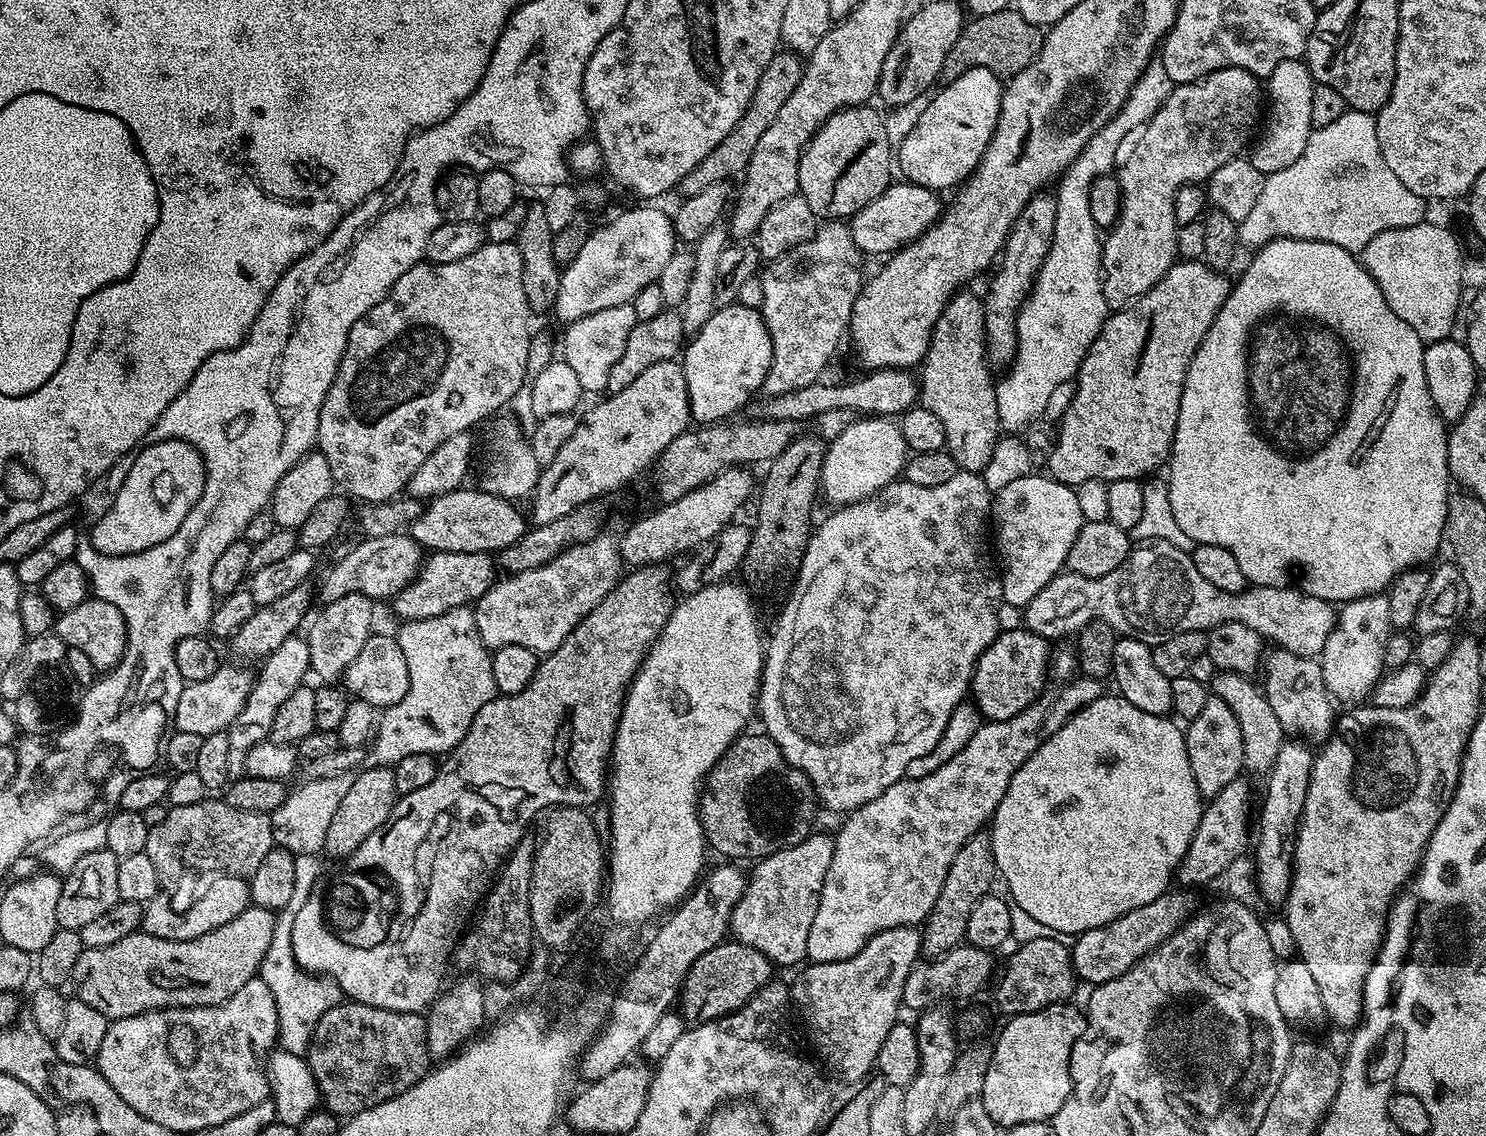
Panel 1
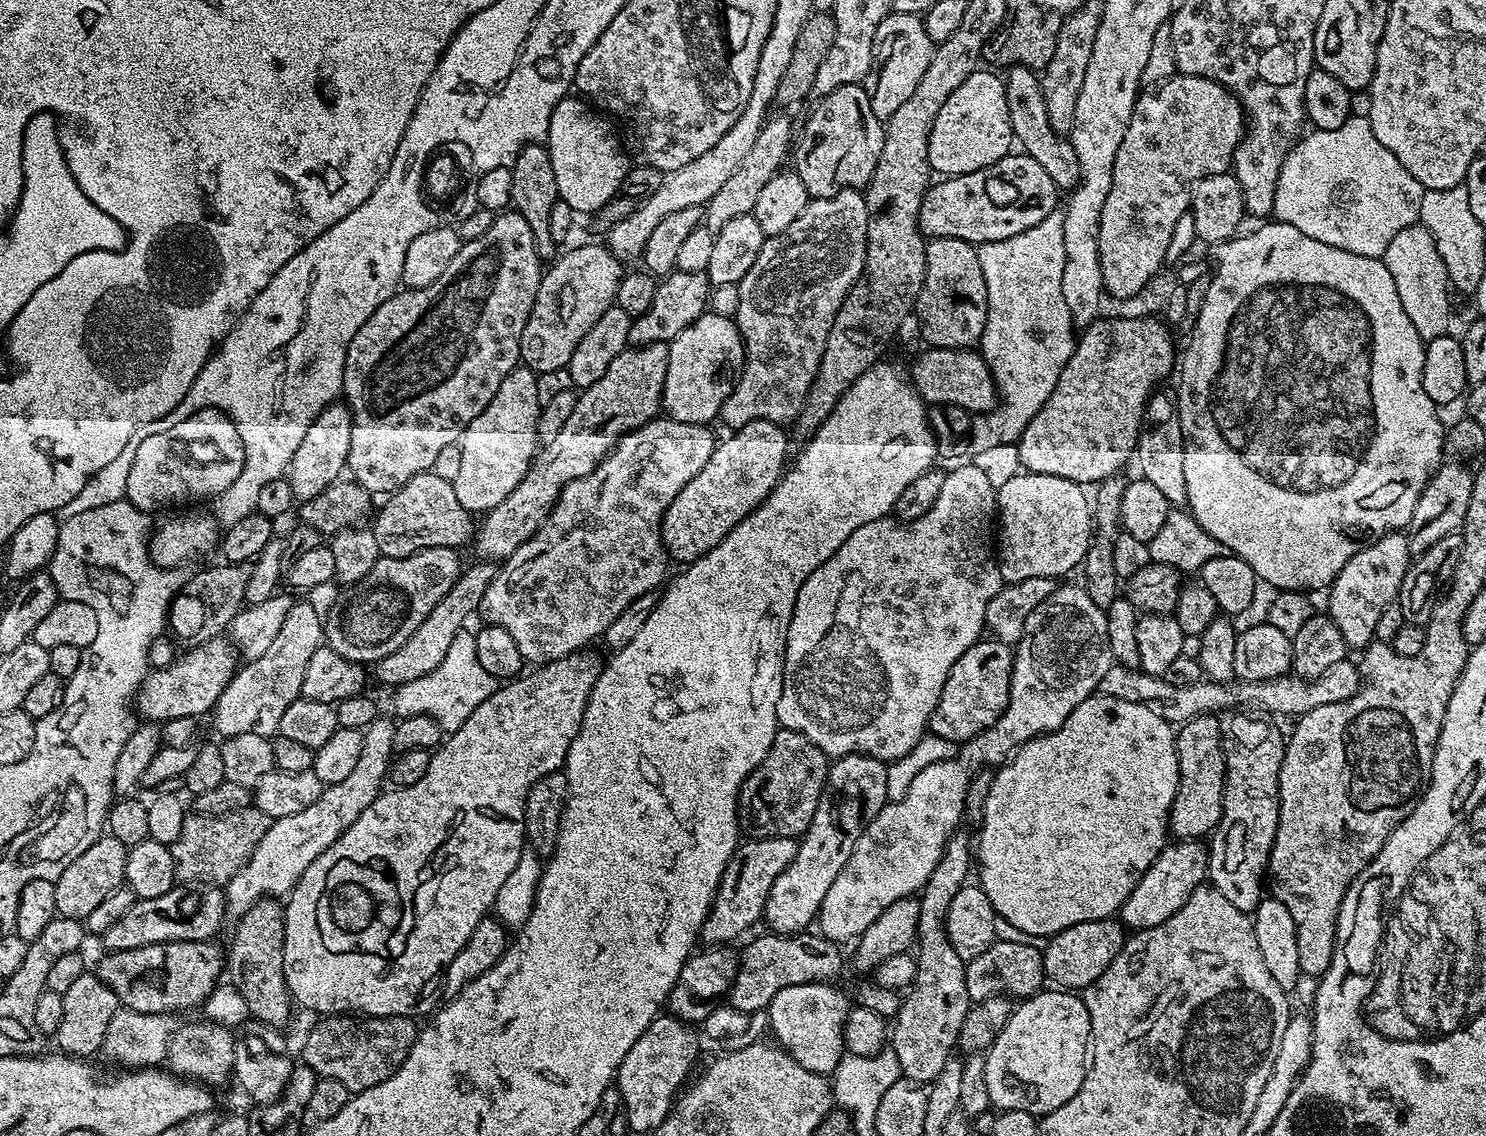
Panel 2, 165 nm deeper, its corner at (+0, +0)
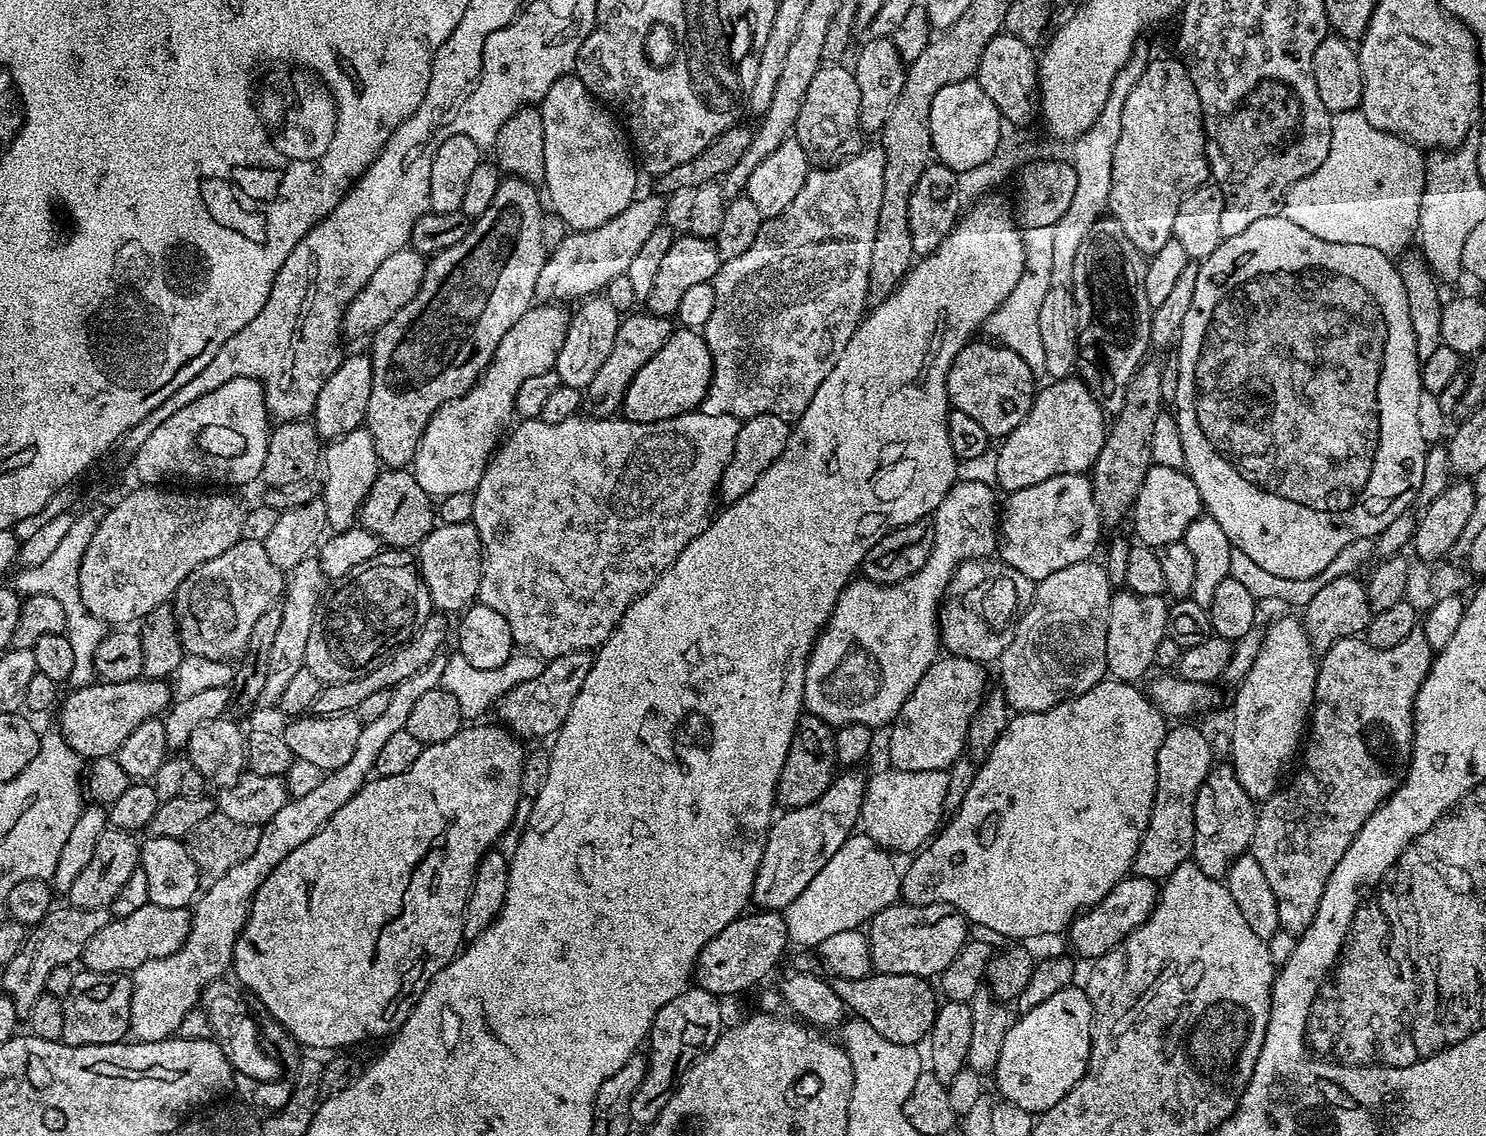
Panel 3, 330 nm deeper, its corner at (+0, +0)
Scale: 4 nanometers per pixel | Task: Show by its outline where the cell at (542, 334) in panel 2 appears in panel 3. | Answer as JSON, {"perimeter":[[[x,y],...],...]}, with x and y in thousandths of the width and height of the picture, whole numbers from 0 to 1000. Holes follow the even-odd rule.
{"perimeter":[[[363,266],[355,271],[354,276],[341,290],[338,301],[335,301],[335,308],[332,308],[331,320],[320,340],[313,349],[300,354],[289,368],[280,394],[280,404],[276,409],[281,428],[284,428],[288,437],[295,438],[320,433],[331,399],[343,376],[342,369],[345,369],[349,340],[351,340],[354,333],[359,333],[359,329],[373,325],[384,281],[383,272],[380,271],[382,270],[374,266]]]}

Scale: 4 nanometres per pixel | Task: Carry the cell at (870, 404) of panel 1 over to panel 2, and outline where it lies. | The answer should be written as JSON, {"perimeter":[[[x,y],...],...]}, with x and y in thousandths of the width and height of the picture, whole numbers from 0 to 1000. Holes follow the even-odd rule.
{"perimeter":[[[627,305],[622,305],[621,308],[622,310],[614,320],[612,337],[622,357],[641,356],[642,357],[647,357],[650,362],[655,364],[667,363],[670,358],[672,355],[670,337],[666,329],[665,320],[662,318],[659,309],[653,306],[628,306]]]}

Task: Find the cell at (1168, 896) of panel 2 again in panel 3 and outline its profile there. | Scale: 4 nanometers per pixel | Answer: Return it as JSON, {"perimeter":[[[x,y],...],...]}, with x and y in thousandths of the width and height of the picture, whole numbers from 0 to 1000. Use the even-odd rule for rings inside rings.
{"perimeter":[[[764,769],[757,771],[751,777],[750,783],[747,783],[747,787],[744,787],[744,790],[742,790],[742,794],[739,794],[735,799],[729,800],[719,814],[717,825],[719,824],[719,829],[721,830],[721,837],[725,842],[730,842],[732,847],[737,846],[738,842],[750,836],[750,833],[756,828],[766,813],[771,812],[771,808],[774,808],[774,805],[778,800],[779,795],[779,776]]]}

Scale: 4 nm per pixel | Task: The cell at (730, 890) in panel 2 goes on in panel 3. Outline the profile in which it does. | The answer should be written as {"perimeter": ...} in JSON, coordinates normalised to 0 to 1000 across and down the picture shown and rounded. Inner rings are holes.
{"perimeter":[[[568,678],[560,691],[545,710],[531,711],[520,721],[517,740],[513,748],[513,759],[507,773],[505,795],[511,801],[528,801],[540,783],[544,780],[548,769],[564,752],[564,748],[577,732],[583,693],[582,680]]]}

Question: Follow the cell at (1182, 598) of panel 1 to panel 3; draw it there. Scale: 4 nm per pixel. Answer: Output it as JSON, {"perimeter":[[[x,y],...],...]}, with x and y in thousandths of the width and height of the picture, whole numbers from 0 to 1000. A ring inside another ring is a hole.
{"perimeter":[[[663,491],[661,493],[651,493],[641,505],[635,521],[633,533],[633,566],[636,575],[653,579],[660,583],[672,582],[674,576],[680,569],[682,562],[684,549],[689,541],[690,537],[694,532],[696,512],[690,509],[690,505],[685,505],[682,498],[676,496],[672,491]]]}

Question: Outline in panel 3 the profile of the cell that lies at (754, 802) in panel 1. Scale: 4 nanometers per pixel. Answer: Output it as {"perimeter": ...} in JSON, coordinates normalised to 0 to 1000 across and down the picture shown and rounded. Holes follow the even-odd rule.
{"perimeter":[[[546,629],[539,629],[522,693],[522,703],[526,712],[545,710],[545,706],[556,699],[564,680],[562,648],[561,638],[556,636],[553,632]]]}

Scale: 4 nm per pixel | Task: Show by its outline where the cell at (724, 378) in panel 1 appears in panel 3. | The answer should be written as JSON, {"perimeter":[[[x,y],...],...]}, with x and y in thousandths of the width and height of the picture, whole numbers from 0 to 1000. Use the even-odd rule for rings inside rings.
{"perimeter":[[[456,288],[448,298],[445,308],[427,329],[420,348],[419,369],[427,371],[443,371],[470,360],[479,335],[479,313],[473,295],[467,289]]]}

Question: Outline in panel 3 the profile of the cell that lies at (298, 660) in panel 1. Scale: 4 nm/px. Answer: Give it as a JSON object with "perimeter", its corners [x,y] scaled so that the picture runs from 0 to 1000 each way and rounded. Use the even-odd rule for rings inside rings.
{"perimeter":[[[212,489],[206,490],[201,498],[198,498],[192,511],[192,517],[190,526],[190,551],[187,554],[187,558],[184,562],[184,569],[182,571],[182,590],[179,590],[179,604],[176,607],[175,612],[175,620],[188,621],[190,611],[192,608],[192,603],[198,598],[198,593],[203,590],[205,580],[206,579],[206,565],[209,562],[209,551],[211,551],[213,547],[213,539],[215,536],[215,530],[219,524],[219,508],[215,492]]]}

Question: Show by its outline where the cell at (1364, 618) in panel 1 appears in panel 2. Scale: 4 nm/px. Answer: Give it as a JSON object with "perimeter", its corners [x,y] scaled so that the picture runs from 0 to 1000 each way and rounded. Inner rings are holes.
{"perimeter":[[[944,467],[933,468],[925,478],[920,479],[903,502],[894,517],[895,530],[893,541],[902,555],[906,570],[917,572],[926,563],[927,543],[942,524],[942,517],[952,490],[948,483],[948,474]]]}

